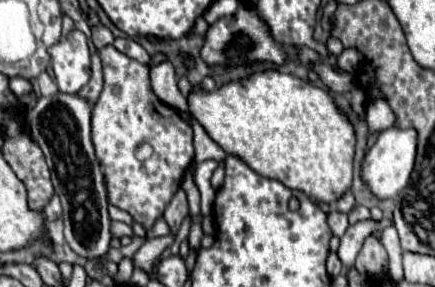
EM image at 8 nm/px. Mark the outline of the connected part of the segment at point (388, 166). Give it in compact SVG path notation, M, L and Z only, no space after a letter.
M392 126L392 128L386 128L384 132L380 132L376 144L368 150L364 164L362 164L362 180L372 190L374 196L386 200L386 198L394 198L400 190L404 190L404 186L408 184L408 178L414 170L416 146L418 146L418 134L412 128Z

